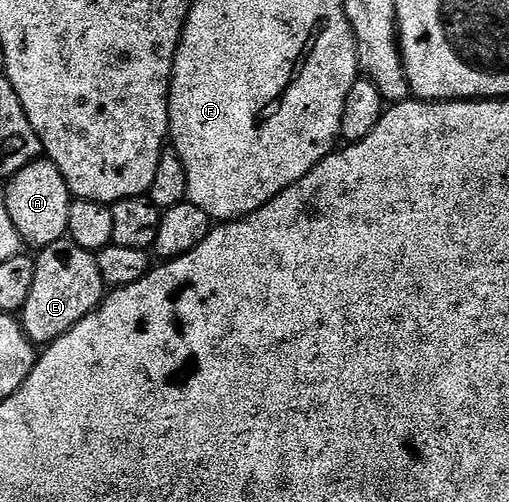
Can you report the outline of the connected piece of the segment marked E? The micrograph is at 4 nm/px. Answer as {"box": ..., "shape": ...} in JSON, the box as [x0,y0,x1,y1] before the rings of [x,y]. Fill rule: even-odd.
{"box":[18,240,106,347],"shape":[[[61,240],[43,247],[35,255],[34,284],[30,287],[30,296],[26,299],[18,321],[24,334],[37,347],[58,340],[74,324],[78,324],[90,312],[94,312],[106,297],[106,287],[93,251],[78,248],[71,240]]]}

